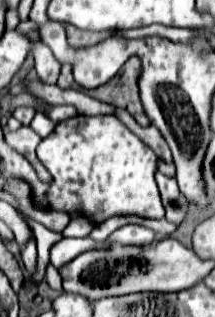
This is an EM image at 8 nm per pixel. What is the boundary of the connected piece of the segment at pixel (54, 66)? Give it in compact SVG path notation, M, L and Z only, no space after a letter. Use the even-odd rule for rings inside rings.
M33 31L33 33L29 35L29 41L33 41L33 45L35 45L35 47L33 47L33 57L35 57L37 77L39 77L43 83L55 85L55 81L57 81L57 77L59 77L61 65L59 65L59 61L53 57L51 49L49 49L41 39L37 39L37 37L39 37L37 31Z

